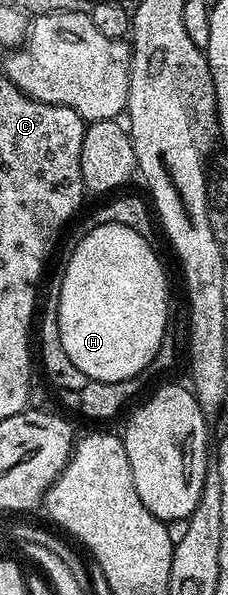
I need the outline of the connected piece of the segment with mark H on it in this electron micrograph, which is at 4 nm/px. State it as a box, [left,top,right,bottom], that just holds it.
[56,224,170,382]

